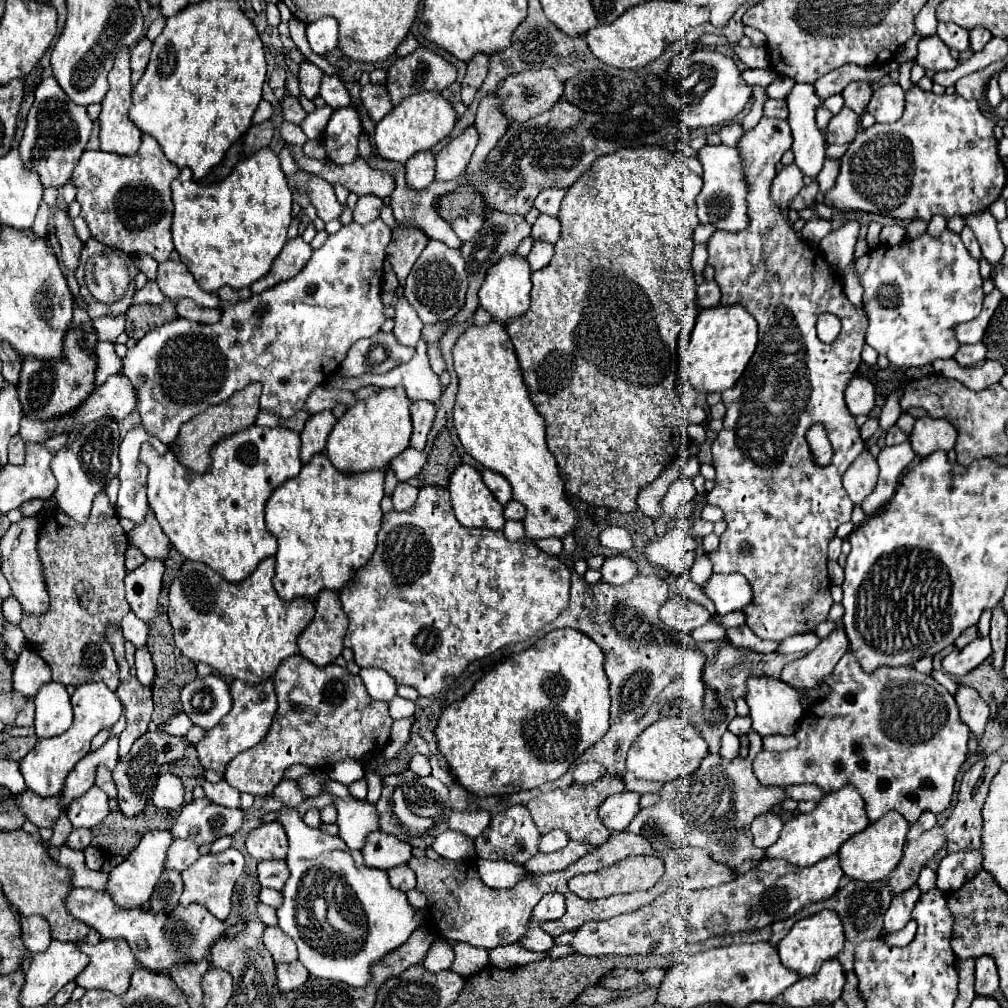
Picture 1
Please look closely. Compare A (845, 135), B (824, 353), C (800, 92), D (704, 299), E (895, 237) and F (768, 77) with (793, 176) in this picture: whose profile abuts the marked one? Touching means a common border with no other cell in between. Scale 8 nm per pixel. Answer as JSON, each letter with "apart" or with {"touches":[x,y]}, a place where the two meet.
{"A":"apart","B":{"touches":[770,193]},"C":{"touches":[800,168]},"D":"apart","E":"apart","F":"apart"}

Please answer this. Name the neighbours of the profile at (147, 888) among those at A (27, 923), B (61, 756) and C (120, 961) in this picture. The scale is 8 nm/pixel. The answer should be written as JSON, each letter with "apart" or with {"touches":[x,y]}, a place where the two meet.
{"A":"apart","B":"apart","C":"apart"}

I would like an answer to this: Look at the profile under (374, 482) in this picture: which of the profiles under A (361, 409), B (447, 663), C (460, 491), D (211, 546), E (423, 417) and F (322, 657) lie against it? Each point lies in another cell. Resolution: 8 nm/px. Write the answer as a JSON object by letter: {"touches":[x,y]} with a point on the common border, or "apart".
{"A":{"touches":[349,473]},"B":{"touches":[370,557]},"C":"apart","D":{"touches":[266,503]},"E":"apart","F":{"touches":[325,589]}}

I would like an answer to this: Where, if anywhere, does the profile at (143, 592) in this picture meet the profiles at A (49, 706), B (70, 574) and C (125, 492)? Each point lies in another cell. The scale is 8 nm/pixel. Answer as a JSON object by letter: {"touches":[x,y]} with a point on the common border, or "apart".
{"A":"apart","B":{"touches":[125,592]},"C":"apart"}

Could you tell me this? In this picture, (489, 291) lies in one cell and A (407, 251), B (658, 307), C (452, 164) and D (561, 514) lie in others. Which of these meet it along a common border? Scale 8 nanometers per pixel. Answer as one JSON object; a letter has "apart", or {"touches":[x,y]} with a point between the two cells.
{"A":"apart","B":{"touches":[529,299]},"C":"apart","D":{"touches":[497,322]}}

